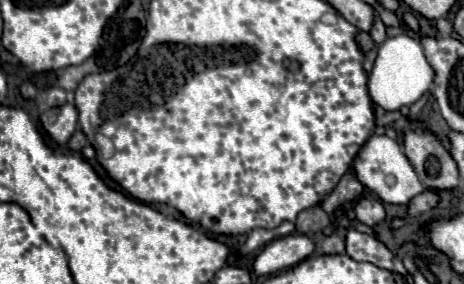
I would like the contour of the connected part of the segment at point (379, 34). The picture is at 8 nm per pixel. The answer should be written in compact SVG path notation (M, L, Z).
M376 18L376 22L374 22L374 26L372 26L372 30L370 30L370 36L372 36L372 40L374 40L374 44L376 46L380 46L388 36L386 36L386 26L382 24L382 20L380 18Z

